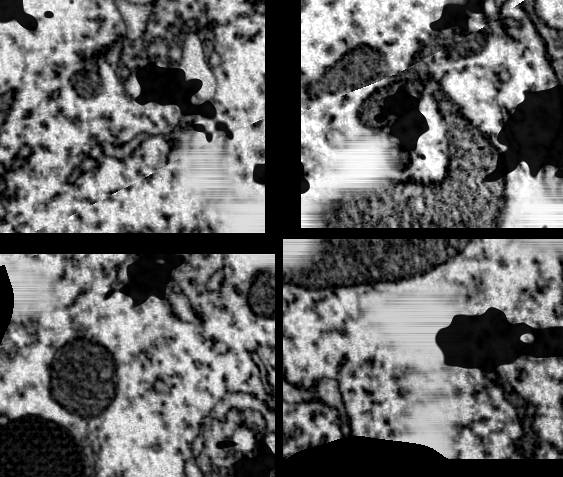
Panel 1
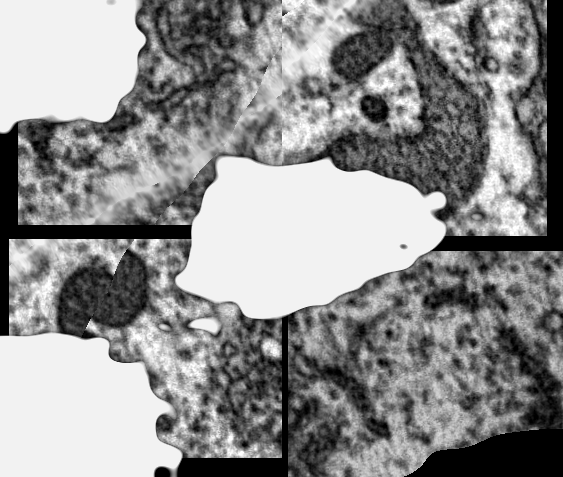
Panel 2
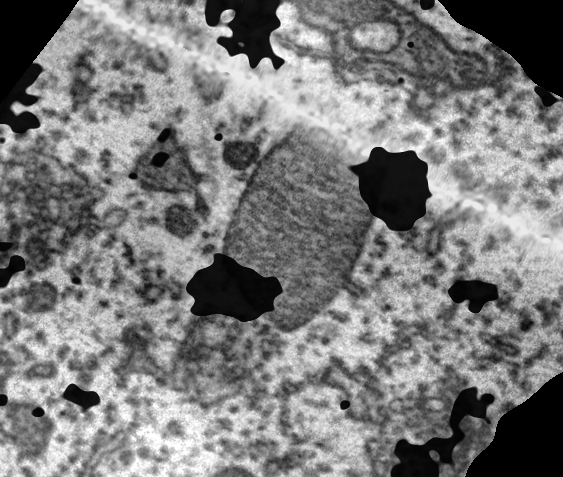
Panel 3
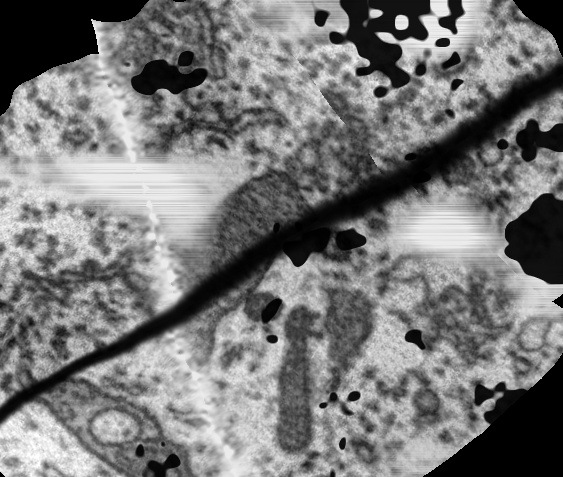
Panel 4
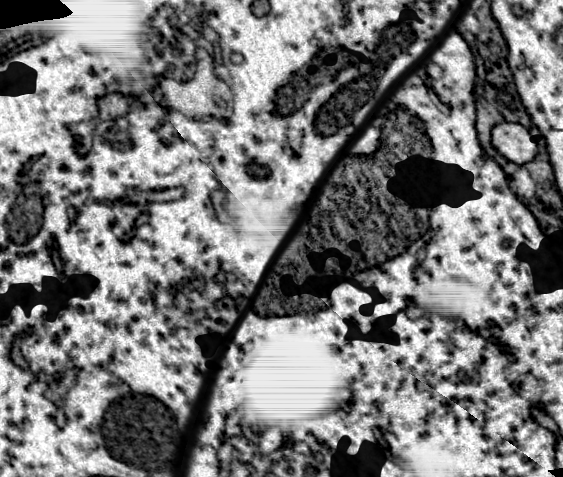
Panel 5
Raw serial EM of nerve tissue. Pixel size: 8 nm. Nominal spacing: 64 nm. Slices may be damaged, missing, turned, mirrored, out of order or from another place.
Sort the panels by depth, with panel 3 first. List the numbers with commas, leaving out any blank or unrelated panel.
3, 4, 5, 1, 2

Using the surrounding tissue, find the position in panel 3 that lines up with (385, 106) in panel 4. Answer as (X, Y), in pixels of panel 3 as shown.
(165, 396)

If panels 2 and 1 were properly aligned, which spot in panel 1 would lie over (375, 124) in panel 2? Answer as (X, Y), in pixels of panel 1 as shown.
(401, 175)

